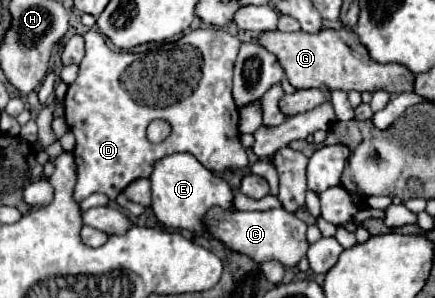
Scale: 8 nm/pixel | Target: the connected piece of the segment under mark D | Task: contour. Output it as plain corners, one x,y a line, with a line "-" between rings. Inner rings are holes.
201,28
145,54
113,52
107,48
103,34
95,30
89,30
83,38
85,58
79,64
79,74
63,100
65,120
77,138
77,146
73,150
77,164
75,202
81,202
93,192
107,194
109,200
115,200
117,194
123,192
133,180
149,178
153,172
153,162
177,152
193,154
211,172
223,172
227,168
239,170
249,164
247,152
239,142
239,108
231,96
233,66
241,44
235,36
219,28
-
157,118
169,122
171,134
163,142
151,144
145,130
149,122

